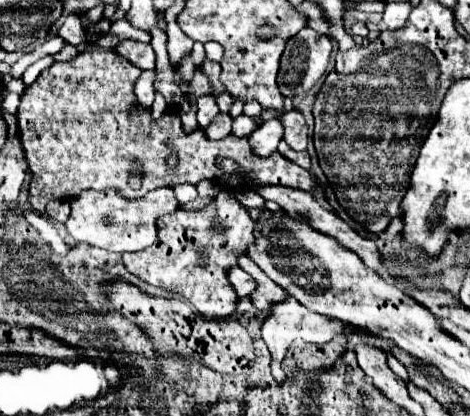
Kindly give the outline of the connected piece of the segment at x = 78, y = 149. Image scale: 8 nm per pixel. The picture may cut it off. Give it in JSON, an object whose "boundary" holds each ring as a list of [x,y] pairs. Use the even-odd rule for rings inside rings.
{"boundary":[[[92,45],[78,57],[44,69],[24,91],[16,117],[20,141],[32,173],[28,201],[38,213],[46,211],[48,201],[76,197],[86,189],[116,189],[124,197],[136,199],[158,187],[218,181],[224,177],[222,169],[216,165],[218,157],[228,157],[240,165],[240,171],[234,173],[234,183],[238,185],[284,185],[308,191],[314,197],[326,197],[326,187],[310,171],[298,167],[278,151],[264,159],[252,155],[246,137],[228,135],[224,139],[208,139],[204,127],[186,133],[176,109],[168,109],[160,119],[154,119],[150,109],[138,105],[134,93],[134,83],[140,75],[142,71],[132,67],[128,59],[120,59],[114,49]],[[172,151],[178,155],[174,167],[168,165]],[[134,161],[140,161],[144,169],[140,191],[130,189],[126,181],[130,163]]]}

